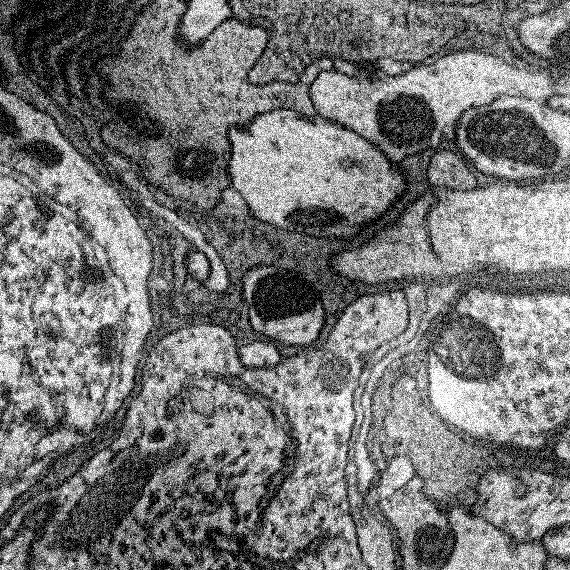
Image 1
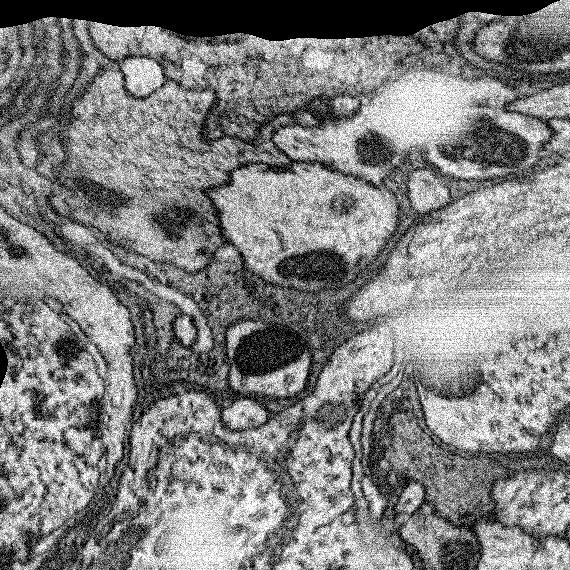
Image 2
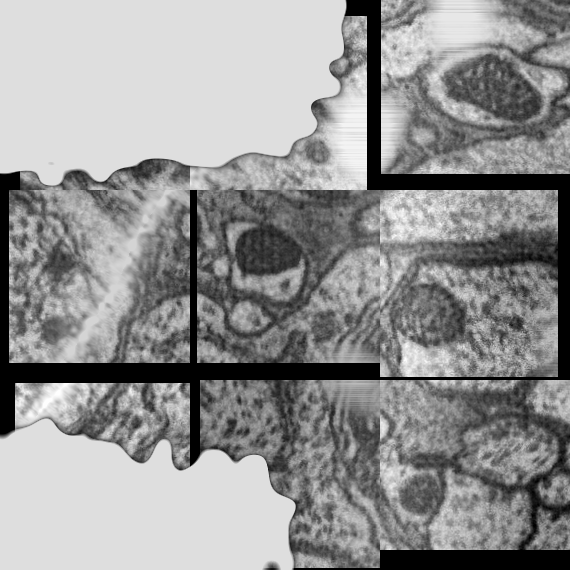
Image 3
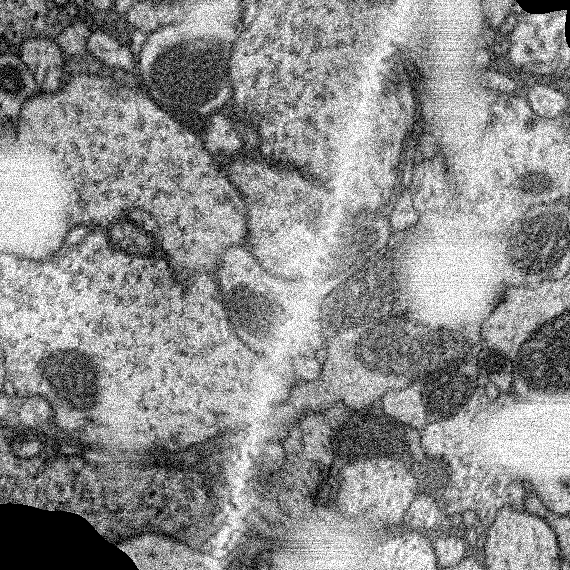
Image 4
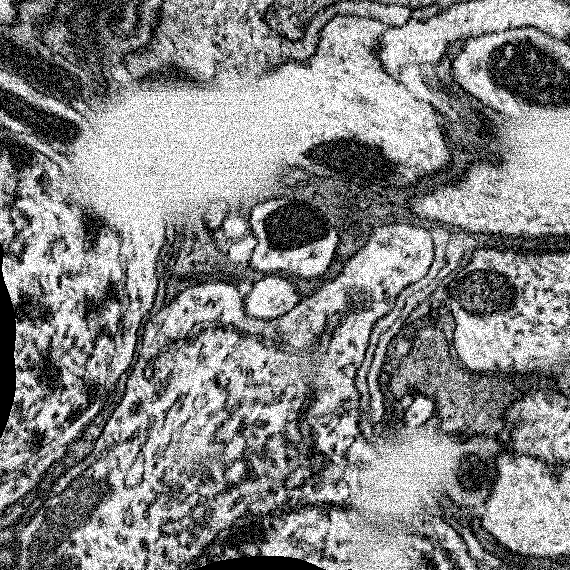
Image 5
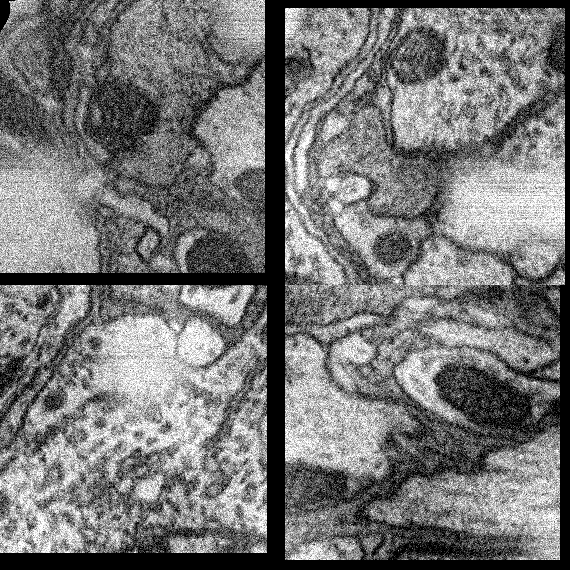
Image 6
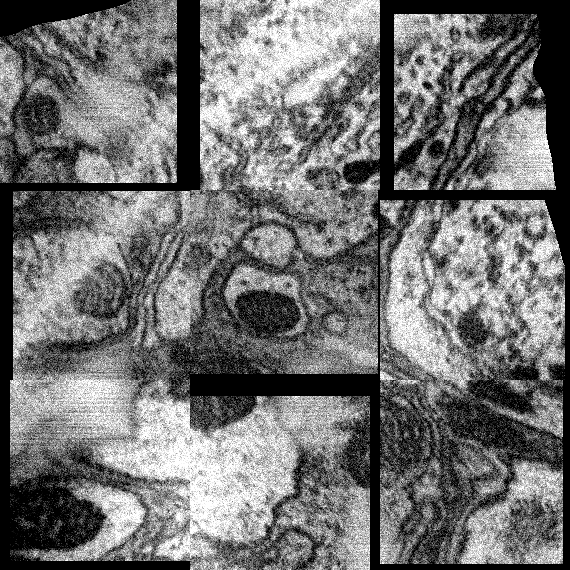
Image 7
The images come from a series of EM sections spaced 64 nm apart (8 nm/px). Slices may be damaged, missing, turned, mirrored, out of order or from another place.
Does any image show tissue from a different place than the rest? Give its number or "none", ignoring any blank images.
4

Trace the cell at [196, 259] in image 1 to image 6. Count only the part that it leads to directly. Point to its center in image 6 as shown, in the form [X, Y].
[149, 243]

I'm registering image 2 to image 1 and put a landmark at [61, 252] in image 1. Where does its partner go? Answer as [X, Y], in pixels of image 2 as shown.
[31, 329]

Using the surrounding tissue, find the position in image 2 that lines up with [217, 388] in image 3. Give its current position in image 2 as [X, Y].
[214, 473]

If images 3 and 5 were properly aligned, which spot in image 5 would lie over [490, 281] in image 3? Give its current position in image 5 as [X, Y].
[549, 266]

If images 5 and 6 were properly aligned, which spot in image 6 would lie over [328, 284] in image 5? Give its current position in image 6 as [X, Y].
[245, 331]

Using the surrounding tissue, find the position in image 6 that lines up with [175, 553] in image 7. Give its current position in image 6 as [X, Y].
[379, 321]

